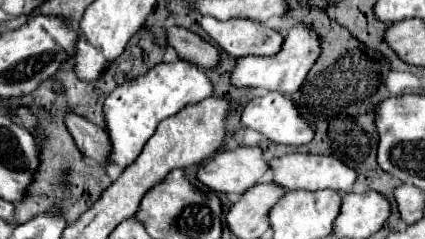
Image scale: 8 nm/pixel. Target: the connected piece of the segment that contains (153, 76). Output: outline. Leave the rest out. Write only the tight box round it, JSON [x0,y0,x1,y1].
[104,59,212,167]

